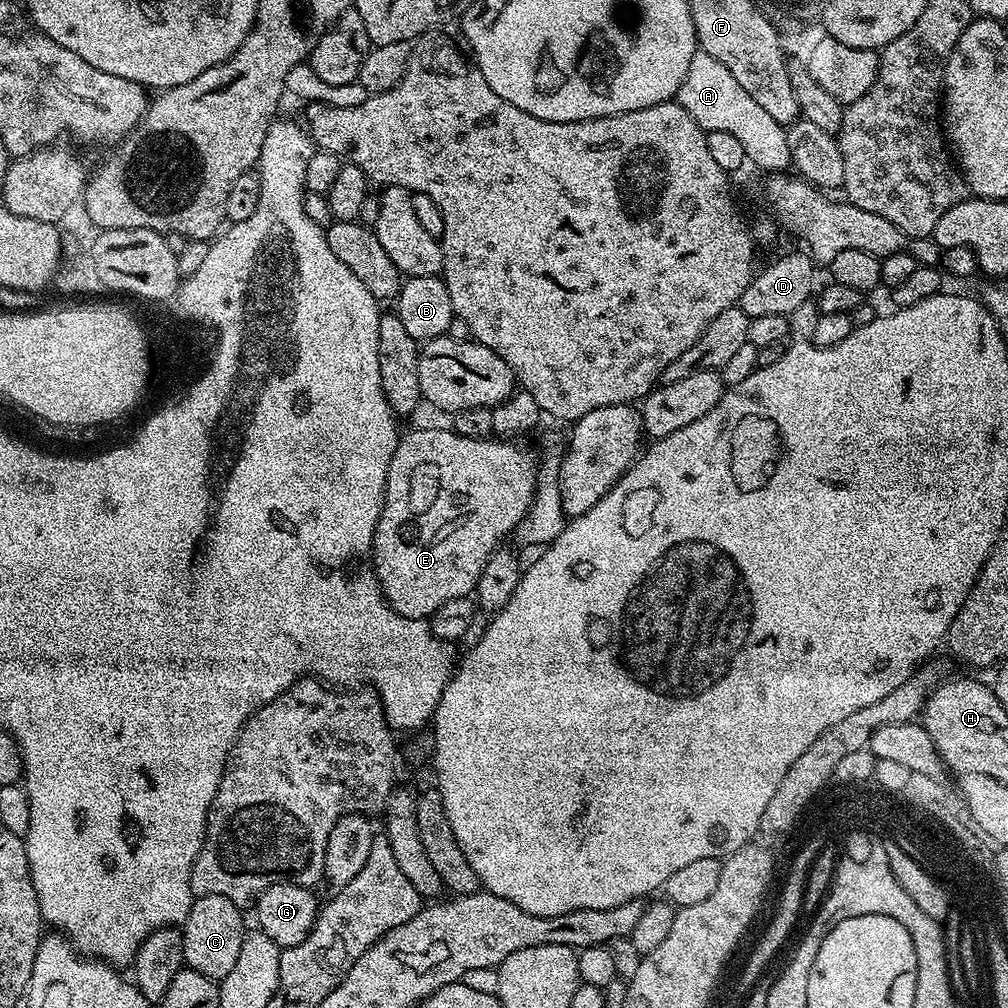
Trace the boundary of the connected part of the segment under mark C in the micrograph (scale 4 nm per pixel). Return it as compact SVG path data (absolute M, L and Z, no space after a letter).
M218 894L195 897L190 914L184 920L184 962L198 974L221 982L230 974L241 953L242 940L246 933L241 909L230 898Z

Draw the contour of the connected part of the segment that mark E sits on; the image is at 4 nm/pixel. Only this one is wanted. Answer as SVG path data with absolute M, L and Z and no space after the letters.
M416 428L413 432L405 431L400 437L400 444L394 450L394 458L390 458L390 470L386 474L386 490L384 491L384 505L382 514L378 518L378 526L374 530L374 542L372 543L372 563L376 569L376 577L380 579L380 588L384 591L384 597L388 599L388 605L396 613L406 618L423 620L431 618L450 598L462 598L472 596L476 590L476 583L490 558L490 554L501 547L503 536L511 537L515 533L518 522L530 510L532 499L536 493L536 469L537 457L532 456L528 448L519 448L519 443L508 438L477 438L475 436L463 436L457 432L444 428Z

